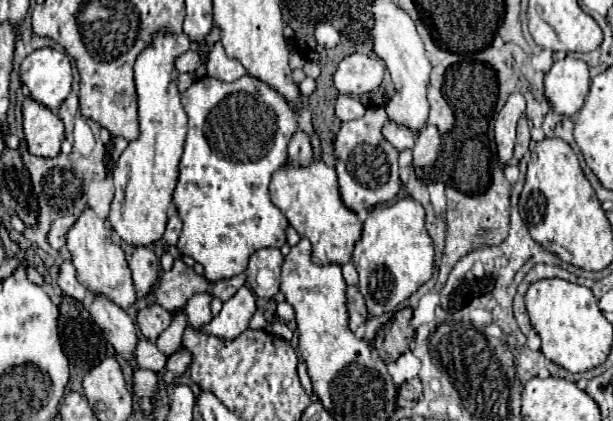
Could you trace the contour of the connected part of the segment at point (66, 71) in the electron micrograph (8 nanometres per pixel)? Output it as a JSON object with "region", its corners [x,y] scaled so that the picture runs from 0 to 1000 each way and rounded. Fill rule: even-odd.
{"region":[[[69,114],[55,119],[33,152],[33,195],[49,214],[49,233],[91,261],[114,223],[117,157],[104,124]]]}

